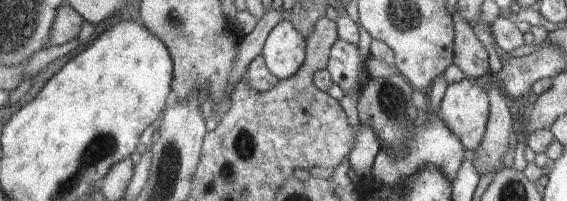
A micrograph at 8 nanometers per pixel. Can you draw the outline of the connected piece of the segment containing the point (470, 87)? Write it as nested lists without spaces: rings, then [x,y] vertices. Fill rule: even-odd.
[[[465,78],[447,86],[438,118],[456,135],[465,150],[474,152],[484,136],[489,112],[487,92],[472,79]]]

